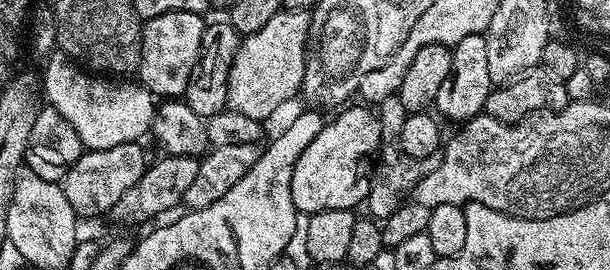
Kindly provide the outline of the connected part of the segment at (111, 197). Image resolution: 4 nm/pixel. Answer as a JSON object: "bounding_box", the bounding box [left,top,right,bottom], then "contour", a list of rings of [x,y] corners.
{"bounding_box":[60,142,148,220],"contour":[[[141,142],[112,145],[112,149],[99,151],[87,150],[68,169],[68,173],[60,181],[61,189],[68,199],[68,203],[78,217],[83,220],[94,219],[97,215],[105,216],[140,181],[140,177],[147,169],[148,158]]]}

